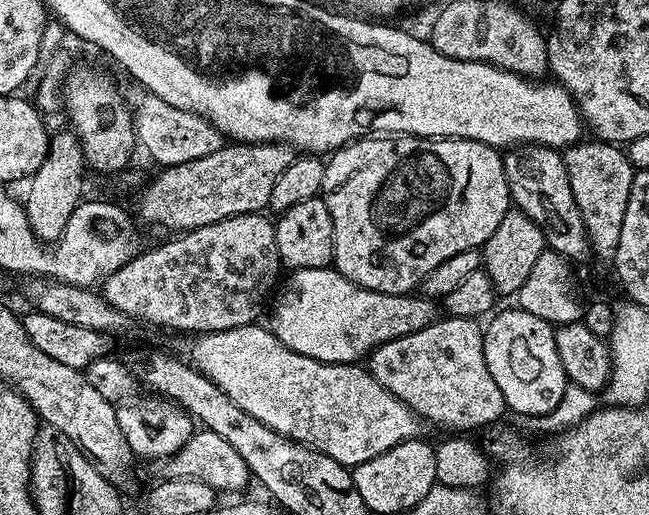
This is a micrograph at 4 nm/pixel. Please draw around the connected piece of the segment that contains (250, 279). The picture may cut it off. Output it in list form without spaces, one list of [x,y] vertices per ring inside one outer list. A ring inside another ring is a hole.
[[[263,213],[234,215],[230,219],[210,223],[209,226],[179,233],[158,248],[145,249],[139,256],[133,256],[101,283],[100,293],[104,300],[131,319],[138,318],[187,334],[225,332],[253,324],[260,318],[264,297],[271,295],[278,282],[276,276],[282,270],[275,223],[266,217]]]

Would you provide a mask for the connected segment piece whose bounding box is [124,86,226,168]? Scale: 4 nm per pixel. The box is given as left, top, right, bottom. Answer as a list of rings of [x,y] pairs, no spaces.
[[[132,86],[128,92],[126,90],[124,97],[132,113],[132,124],[139,147],[144,147],[145,154],[150,159],[157,160],[164,168],[206,158],[206,154],[214,154],[214,150],[225,147],[226,140],[223,133],[204,116],[170,106],[153,92],[148,92],[139,86]]]

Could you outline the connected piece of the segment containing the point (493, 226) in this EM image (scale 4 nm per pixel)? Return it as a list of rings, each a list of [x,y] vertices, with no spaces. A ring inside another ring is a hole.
[[[373,134],[335,149],[327,157],[324,166],[324,181],[320,190],[324,205],[330,210],[330,218],[334,222],[334,250],[332,254],[336,271],[346,278],[350,278],[350,282],[354,282],[358,286],[395,296],[415,293],[421,287],[423,280],[430,274],[430,270],[434,270],[434,266],[442,266],[442,262],[446,262],[446,258],[454,258],[454,254],[462,254],[462,250],[483,249],[490,234],[494,234],[494,230],[498,230],[498,222],[502,222],[502,218],[506,218],[512,204],[503,155],[491,144],[483,144],[477,140],[429,138],[403,134]]]

